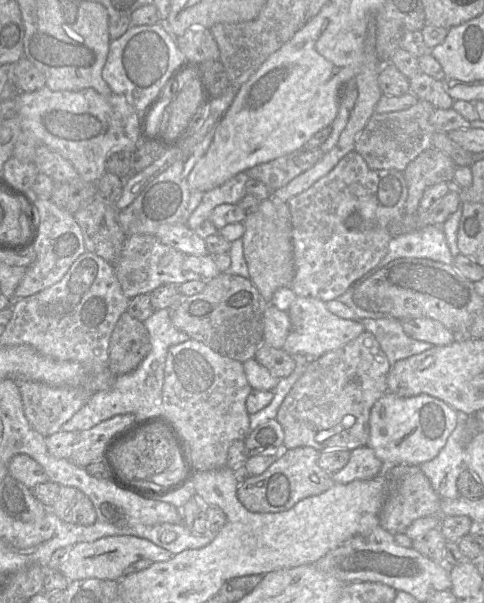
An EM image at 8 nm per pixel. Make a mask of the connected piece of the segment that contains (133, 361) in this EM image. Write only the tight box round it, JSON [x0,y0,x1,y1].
[108,311,151,377]

